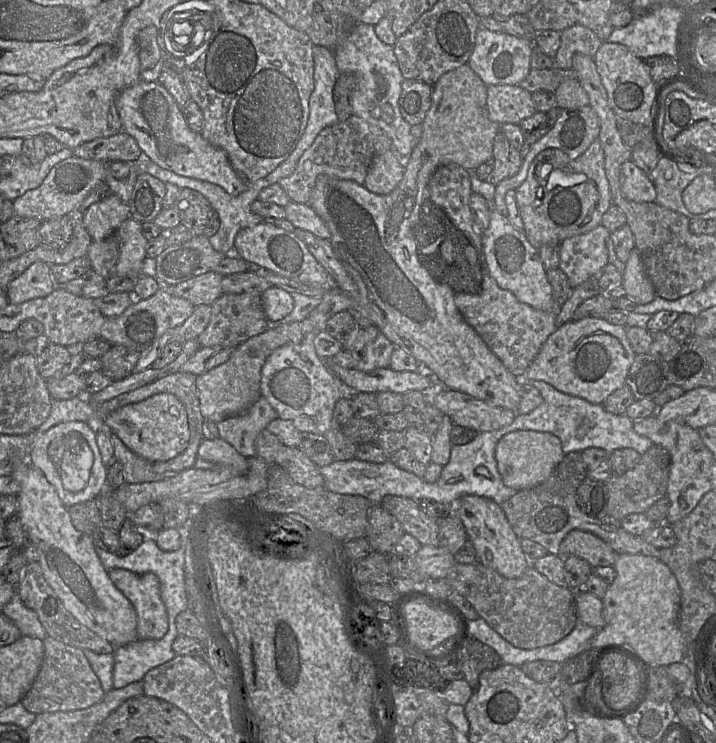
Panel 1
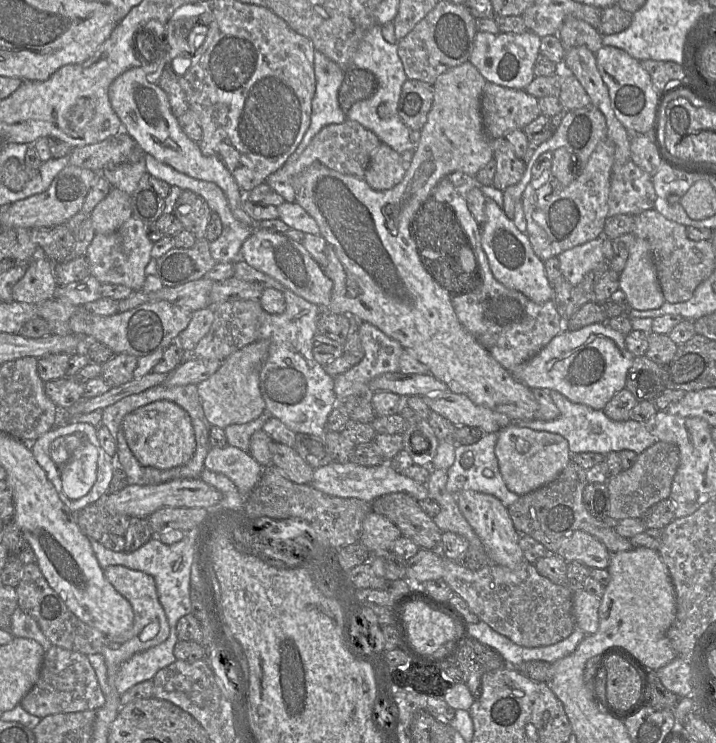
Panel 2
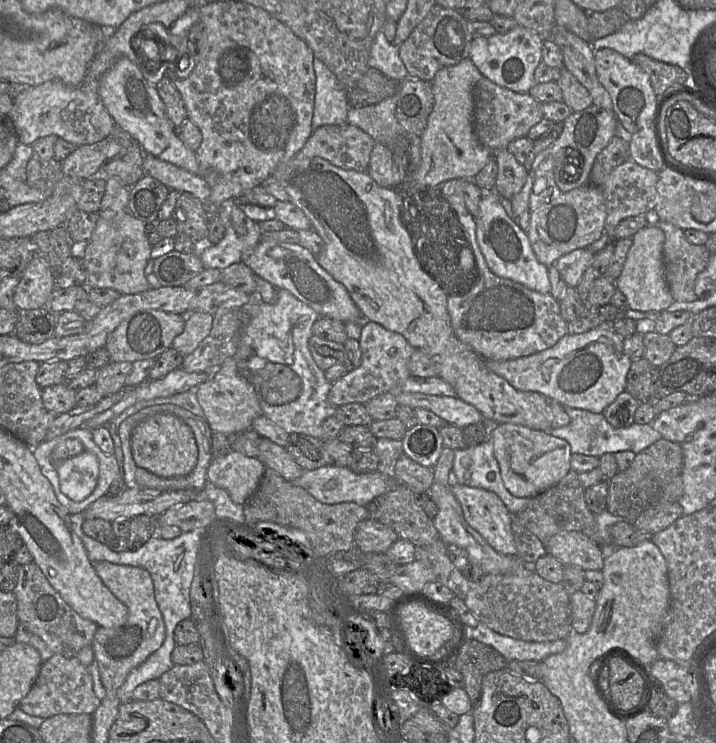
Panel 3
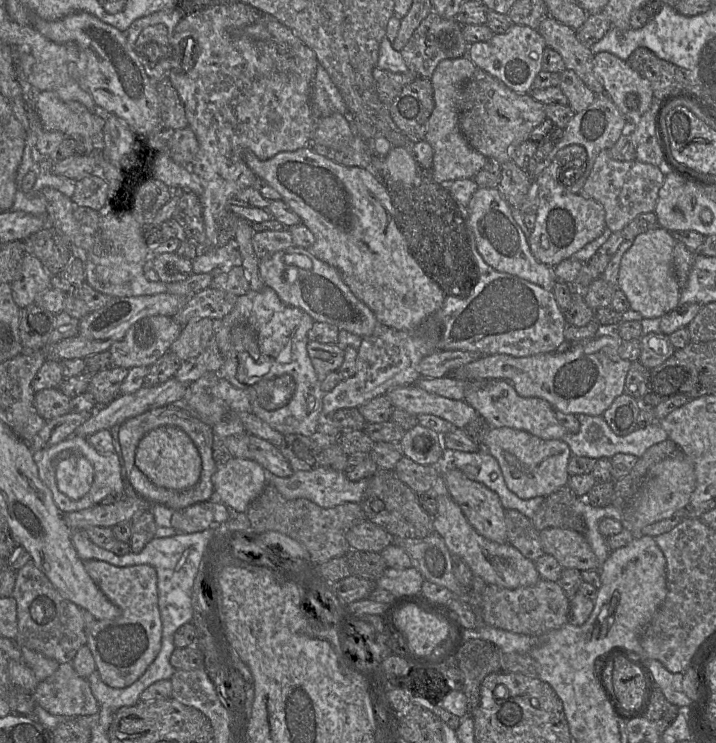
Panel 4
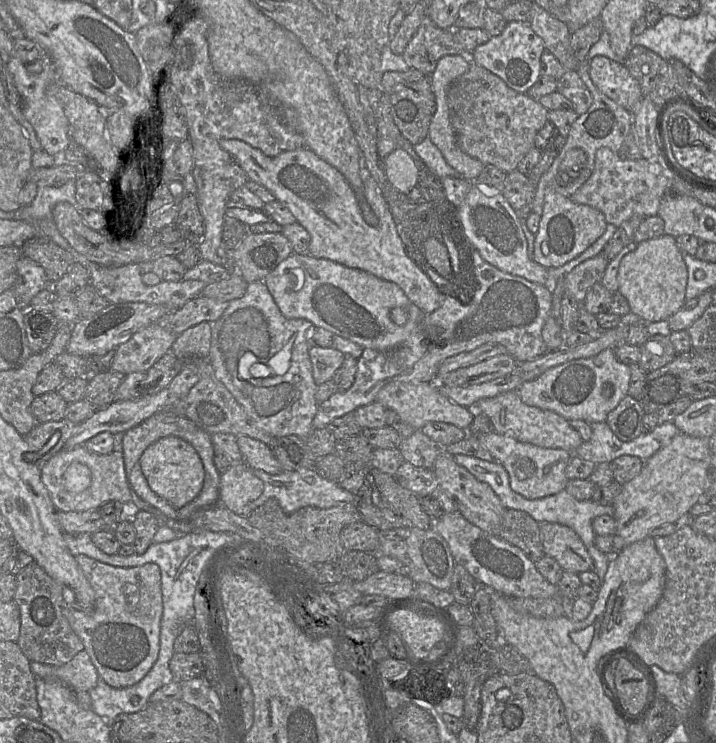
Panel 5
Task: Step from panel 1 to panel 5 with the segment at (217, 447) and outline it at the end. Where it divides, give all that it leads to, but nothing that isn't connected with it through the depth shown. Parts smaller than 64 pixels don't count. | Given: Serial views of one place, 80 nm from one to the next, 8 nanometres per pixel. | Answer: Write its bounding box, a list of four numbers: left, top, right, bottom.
[220,461,263,515]

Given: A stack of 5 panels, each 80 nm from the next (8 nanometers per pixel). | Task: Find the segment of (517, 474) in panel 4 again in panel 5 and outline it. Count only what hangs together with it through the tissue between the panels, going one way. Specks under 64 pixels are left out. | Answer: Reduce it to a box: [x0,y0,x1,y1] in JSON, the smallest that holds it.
[478,431,572,500]

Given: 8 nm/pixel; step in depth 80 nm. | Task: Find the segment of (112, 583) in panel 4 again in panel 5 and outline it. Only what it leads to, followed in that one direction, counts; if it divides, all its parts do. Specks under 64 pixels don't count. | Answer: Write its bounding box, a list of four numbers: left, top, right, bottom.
[63,554,163,688]

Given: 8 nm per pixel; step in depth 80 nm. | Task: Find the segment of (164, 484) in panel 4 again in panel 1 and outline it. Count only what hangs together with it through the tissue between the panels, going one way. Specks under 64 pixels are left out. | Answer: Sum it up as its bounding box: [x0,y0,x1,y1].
[104,393,190,462]

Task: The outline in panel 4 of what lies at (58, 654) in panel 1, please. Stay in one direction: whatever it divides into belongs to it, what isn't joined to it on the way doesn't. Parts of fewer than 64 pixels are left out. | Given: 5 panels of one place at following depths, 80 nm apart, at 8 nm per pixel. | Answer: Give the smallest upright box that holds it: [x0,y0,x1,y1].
[32,662,100,716]

